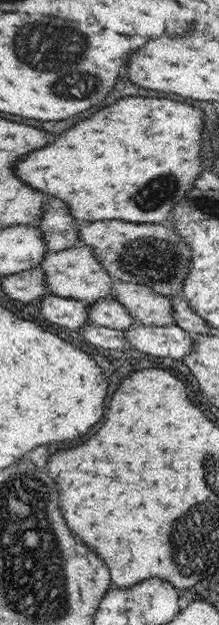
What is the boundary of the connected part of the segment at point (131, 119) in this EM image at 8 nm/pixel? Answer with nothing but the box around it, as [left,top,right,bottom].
[17,97,203,224]

